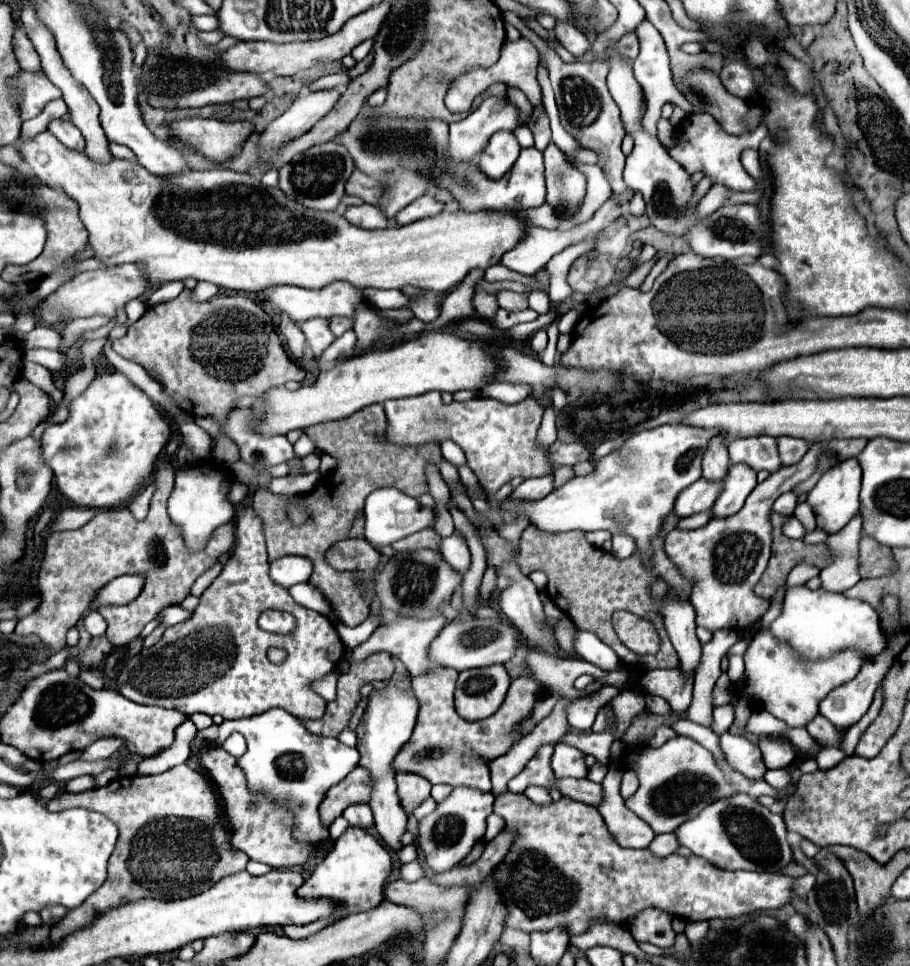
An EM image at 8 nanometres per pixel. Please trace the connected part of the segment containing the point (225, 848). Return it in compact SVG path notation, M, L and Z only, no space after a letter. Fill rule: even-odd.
M184 763L159 775L120 777L100 789L62 793L50 799L46 807L50 811L84 807L106 815L120 831L116 849L108 859L108 879L92 893L92 901L84 901L80 907L70 909L52 925L52 943L80 929L80 925L88 925L96 911L100 913L142 897L160 897L168 901L192 897L212 887L218 879L246 869L246 853L230 847L230 833L222 825L224 819L220 817L210 781Z

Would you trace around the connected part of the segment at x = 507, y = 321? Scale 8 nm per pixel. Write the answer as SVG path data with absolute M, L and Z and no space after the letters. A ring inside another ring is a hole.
M498 309L498 311L496 311L496 317L492 317L488 323L490 323L492 327L496 327L496 329L506 331L506 329L510 329L510 327L516 325L516 323L534 321L536 317L538 317L538 313L532 311L532 309L524 309L524 311L518 311L518 313L508 313L508 311L504 311L504 309Z

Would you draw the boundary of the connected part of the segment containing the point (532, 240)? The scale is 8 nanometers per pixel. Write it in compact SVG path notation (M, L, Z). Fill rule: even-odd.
M610 197L610 199L604 201L604 205L594 213L594 217L592 217L590 221L586 221L586 223L582 223L582 225L578 225L578 227L572 227L572 229L566 229L566 231L564 231L564 229L548 231L548 229L542 229L542 227L526 227L526 229L524 229L524 235L522 235L522 239L520 239L520 243L518 243L514 249L510 249L508 253L502 255L502 265L506 265L508 269L512 269L512 271L516 271L516 273L522 273L522 275L534 275L536 271L540 271L540 269L546 267L546 263L552 259L552 255L560 253L562 249L566 249L566 247L572 245L572 243L578 243L578 241L582 241L582 239L586 239L586 237L590 237L590 235L602 231L608 223L612 223L612 221L618 219L620 215L624 215L624 207Z

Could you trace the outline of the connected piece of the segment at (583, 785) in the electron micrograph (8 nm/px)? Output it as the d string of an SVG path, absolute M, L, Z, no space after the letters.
M556 779L556 783L558 783L560 793L574 801L582 801L582 803L594 805L594 807L604 801L602 785L592 783L588 779Z

